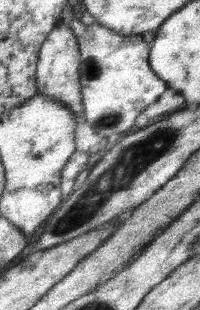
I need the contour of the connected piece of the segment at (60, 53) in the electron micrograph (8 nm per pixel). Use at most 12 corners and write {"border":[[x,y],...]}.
{"border":[[60,23],[41,51],[40,93],[85,120],[84,58]]}

